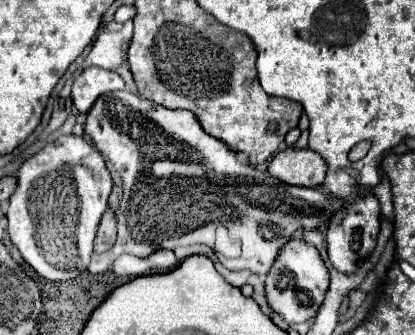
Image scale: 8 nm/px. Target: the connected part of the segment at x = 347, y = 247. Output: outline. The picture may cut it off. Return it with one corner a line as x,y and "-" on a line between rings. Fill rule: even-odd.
362,194
356,202
346,204
332,220
328,222
326,244
328,244
328,258
340,272
354,272
358,262
364,260
372,248
376,246
376,234
380,230
380,204
374,194

